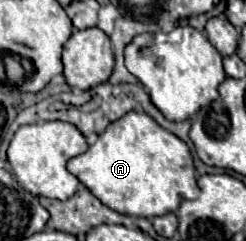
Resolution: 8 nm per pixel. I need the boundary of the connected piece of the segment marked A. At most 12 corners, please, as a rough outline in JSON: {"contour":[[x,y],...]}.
{"contour":[[145,111],[113,121],[67,169],[109,209],[181,203],[185,141]]}

